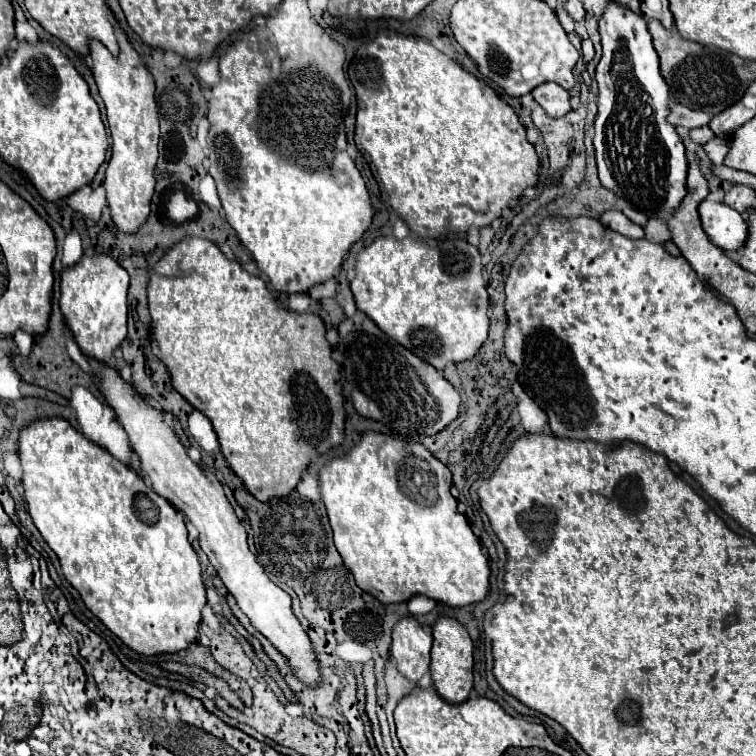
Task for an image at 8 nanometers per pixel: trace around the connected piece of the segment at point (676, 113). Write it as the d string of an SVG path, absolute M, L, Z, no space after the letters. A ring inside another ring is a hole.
M671 103L669 105L669 115L667 121L671 121L671 125L679 127L687 127L687 129L695 129L695 127L703 127L707 125L711 119L711 115L703 113L703 111L693 111L689 107L683 107L681 103Z

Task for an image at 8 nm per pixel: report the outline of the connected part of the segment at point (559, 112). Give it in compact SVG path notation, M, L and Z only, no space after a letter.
M543 83L531 91L533 99L547 111L551 117L563 117L569 113L569 93L557 83Z

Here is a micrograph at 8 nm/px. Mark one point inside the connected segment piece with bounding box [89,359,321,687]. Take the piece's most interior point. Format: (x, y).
(198, 494)

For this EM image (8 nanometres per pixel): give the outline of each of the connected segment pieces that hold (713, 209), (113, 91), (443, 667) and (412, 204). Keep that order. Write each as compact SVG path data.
M705 199L699 205L699 217L703 223L703 231L723 251L735 251L745 245L747 223L729 205L713 203Z
M117 31L117 41L121 47L119 57L113 57L99 41L91 41L91 61L99 95L105 101L107 121L113 139L113 155L103 181L107 191L107 205L111 209L113 223L123 233L135 233L151 213L151 195L155 191L159 117L155 103L155 81L151 73L141 63L141 57L129 45L123 31Z
M441 617L433 625L433 647L431 647L431 679L435 691L447 703L463 703L469 699L473 689L473 643L465 627L449 617Z
M381 31L371 43L363 43L351 65L349 65L349 77L355 87L355 97L357 97L357 125L361 125L361 145L363 149L371 155L373 165L377 167L377 173L383 181L383 187L389 197L389 205L399 213L399 217L409 225L413 233L419 237L438 238L451 233L467 233L469 227L489 227L497 217L501 217L501 211L509 205L511 199L517 199L525 187L537 185L537 169L539 169L539 157L535 153L535 147L527 141L525 137L525 127L519 123L515 111L505 105L495 91L491 91L489 85L461 69L455 61L451 61L445 53L437 51L429 41L423 41L421 37L413 35L399 35L393 31Z

